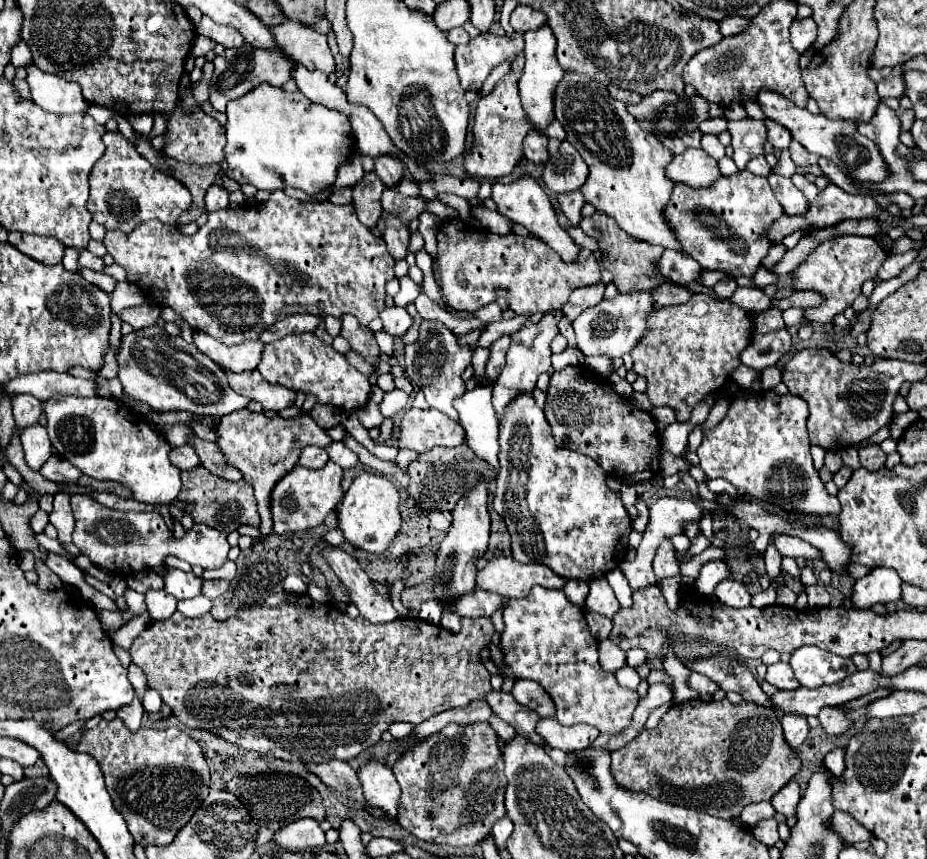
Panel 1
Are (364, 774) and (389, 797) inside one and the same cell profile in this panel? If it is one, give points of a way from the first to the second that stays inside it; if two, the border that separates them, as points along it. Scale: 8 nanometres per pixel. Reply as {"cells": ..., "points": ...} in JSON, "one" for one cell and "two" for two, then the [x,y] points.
{"cells":"one","points":[[372,791]]}

